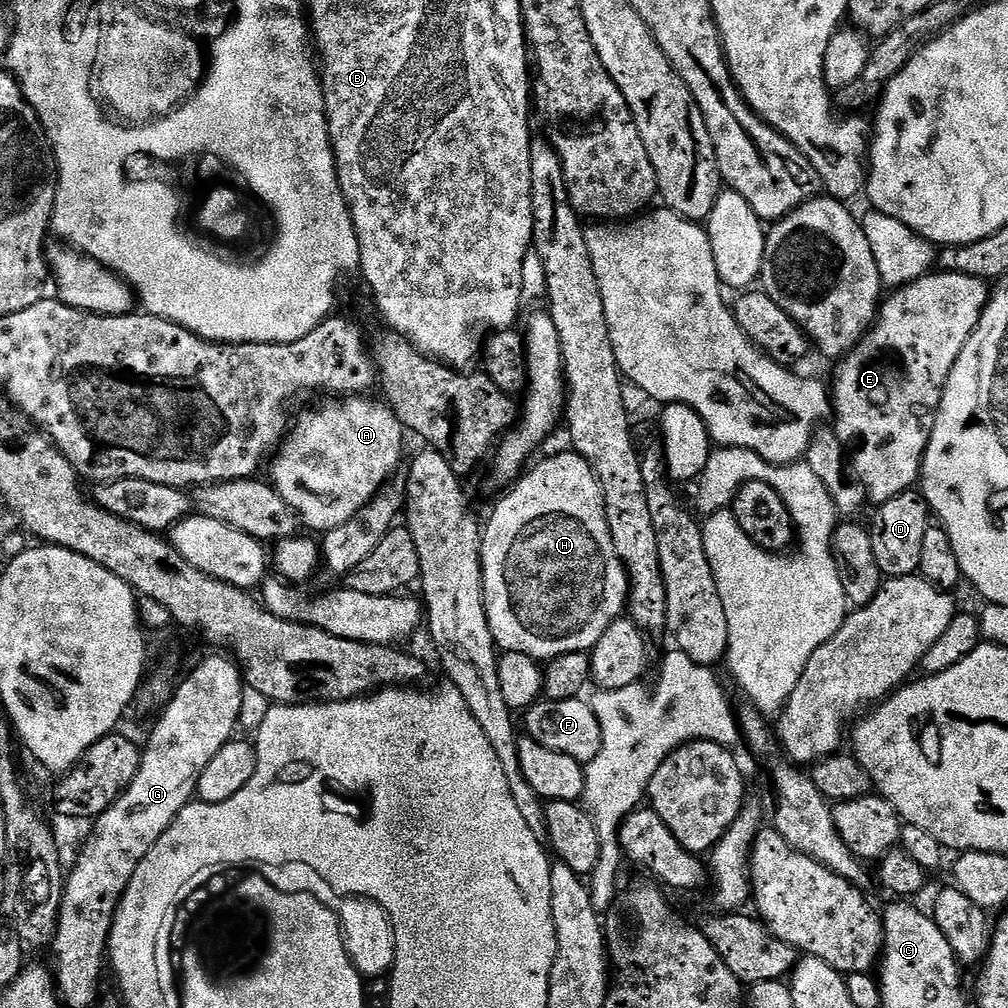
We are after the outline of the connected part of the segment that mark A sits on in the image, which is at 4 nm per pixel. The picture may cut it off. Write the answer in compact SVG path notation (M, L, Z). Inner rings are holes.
M345 396L324 398L317 408L308 408L300 417L291 421L279 448L271 457L272 478L270 484L285 500L296 516L316 531L329 532L334 526L342 526L362 506L369 504L389 483L388 475L400 464L404 452L406 429L393 409L383 403L376 404L372 396Z

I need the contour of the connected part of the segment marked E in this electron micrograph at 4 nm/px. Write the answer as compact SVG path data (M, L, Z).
M936 270L912 284L895 289L889 296L892 297L881 303L878 319L867 335L839 361L836 381L830 384L830 412L834 420L836 416L834 435L846 449L851 471L860 481L867 499L871 503L873 500L876 506L917 487L948 380L968 347L969 338L980 324L980 315L990 299L990 288L980 277L962 270Z

